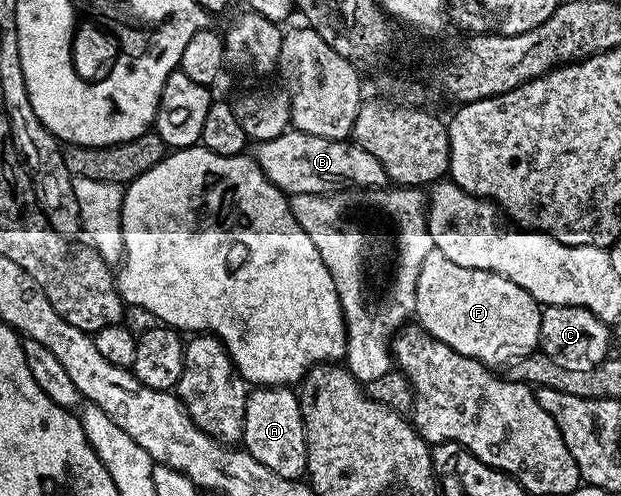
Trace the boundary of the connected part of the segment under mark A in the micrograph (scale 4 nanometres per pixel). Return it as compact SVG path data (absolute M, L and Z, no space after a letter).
M262 386L248 391L243 446L251 456L255 456L255 460L259 460L259 464L271 468L271 472L279 476L297 480L306 473L305 425L301 415L301 399L290 387Z

